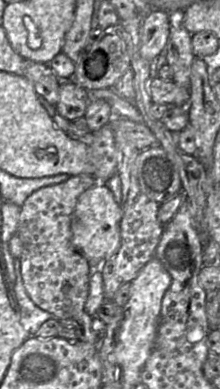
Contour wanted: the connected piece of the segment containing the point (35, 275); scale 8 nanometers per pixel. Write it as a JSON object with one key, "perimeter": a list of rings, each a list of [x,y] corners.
{"perimeter":[[[79,174],[34,191],[20,207],[17,234],[22,243],[19,258],[21,277],[31,300],[72,328],[80,341],[98,344],[99,349],[100,338],[92,330],[92,316],[84,308],[91,266],[71,243],[72,212],[79,196],[95,183],[91,175]]]}

